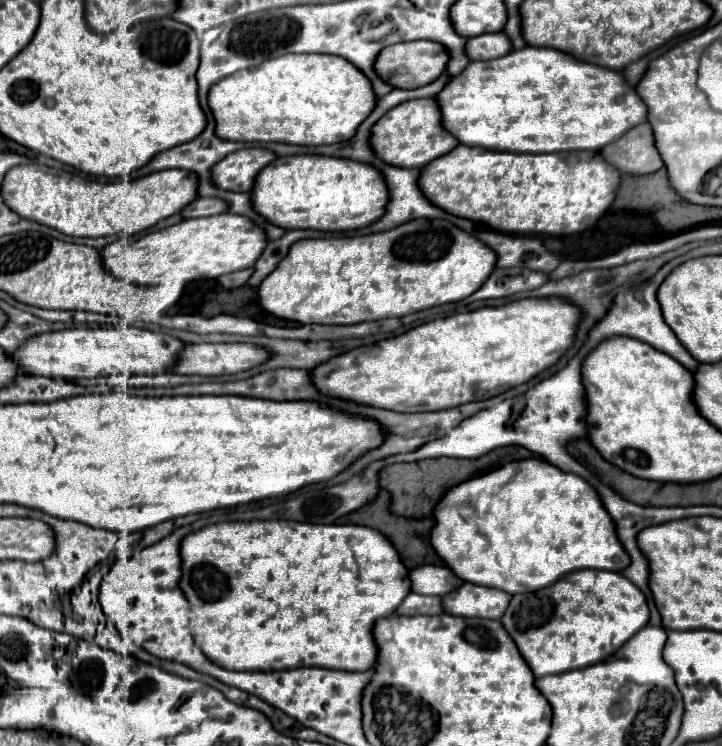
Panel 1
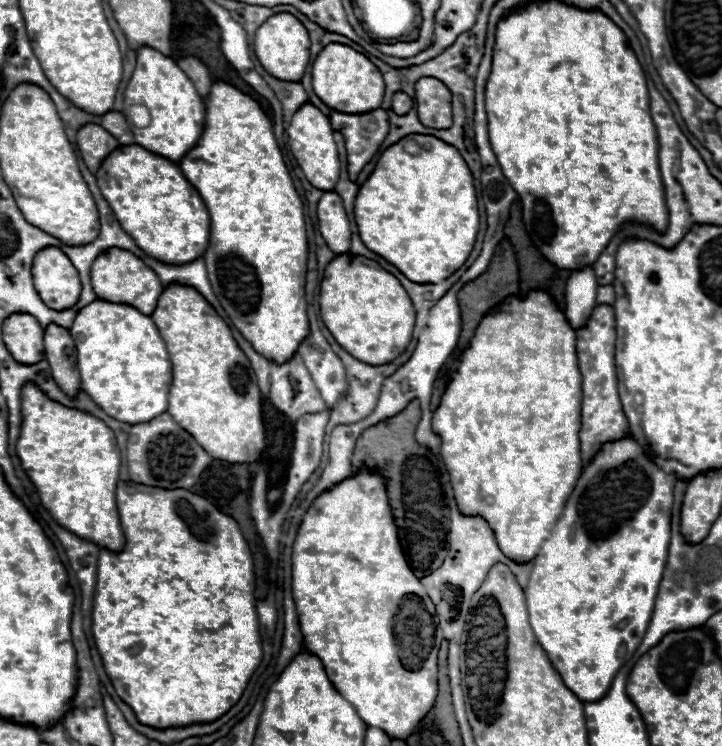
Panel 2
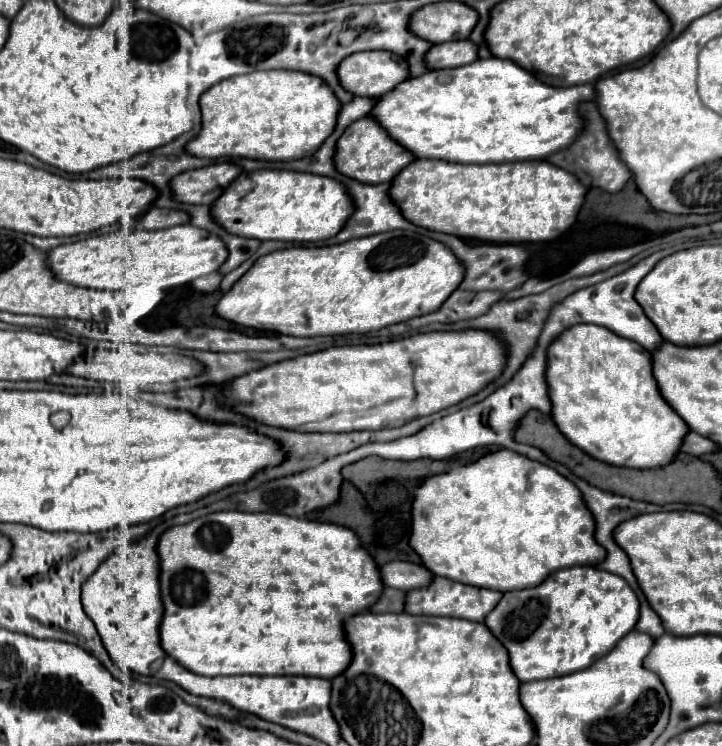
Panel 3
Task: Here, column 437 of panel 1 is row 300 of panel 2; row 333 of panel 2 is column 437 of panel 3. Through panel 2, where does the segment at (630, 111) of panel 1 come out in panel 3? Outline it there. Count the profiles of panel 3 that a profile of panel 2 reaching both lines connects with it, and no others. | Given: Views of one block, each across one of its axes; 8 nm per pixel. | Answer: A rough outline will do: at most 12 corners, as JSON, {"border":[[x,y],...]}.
{"border":[[488,58],[408,78],[372,116],[418,158],[544,160],[592,84]]}

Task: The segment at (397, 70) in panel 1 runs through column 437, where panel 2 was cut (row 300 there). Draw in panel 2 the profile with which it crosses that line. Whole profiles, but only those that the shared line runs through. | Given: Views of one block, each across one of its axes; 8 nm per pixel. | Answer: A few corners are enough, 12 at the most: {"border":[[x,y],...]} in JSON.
{"border":[[60,248],[38,252],[32,278],[48,308],[76,306],[82,284]]}

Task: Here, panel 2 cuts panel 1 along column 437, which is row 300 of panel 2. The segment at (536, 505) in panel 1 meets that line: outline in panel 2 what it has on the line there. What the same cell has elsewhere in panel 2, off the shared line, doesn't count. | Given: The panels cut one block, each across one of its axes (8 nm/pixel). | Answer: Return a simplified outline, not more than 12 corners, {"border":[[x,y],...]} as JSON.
{"border":[[482,318],[434,412],[460,514],[536,558],[580,478],[576,332]]}

